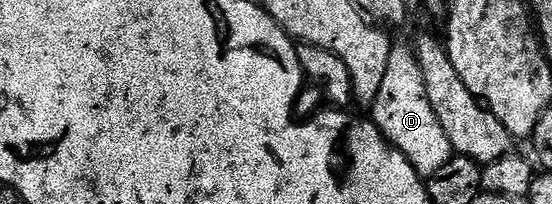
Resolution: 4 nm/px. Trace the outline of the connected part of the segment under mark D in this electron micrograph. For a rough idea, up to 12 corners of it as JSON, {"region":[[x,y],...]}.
{"region":[[411,47],[390,54],[372,123],[420,176],[454,153]]}

